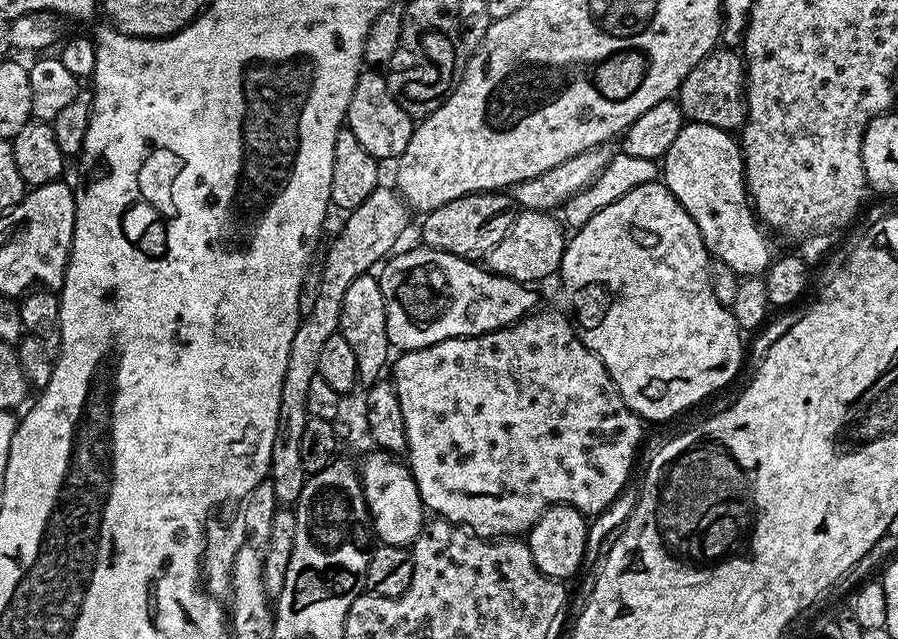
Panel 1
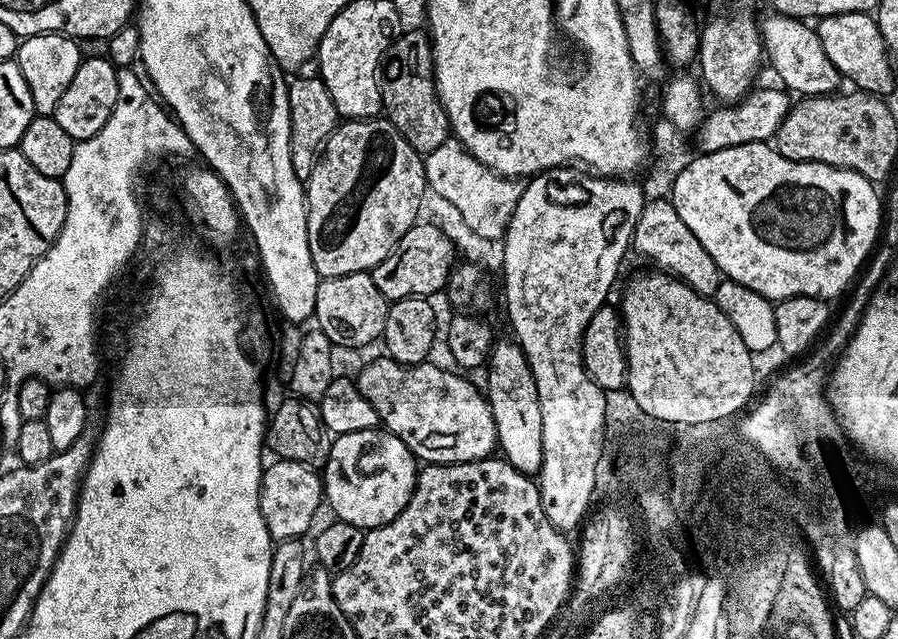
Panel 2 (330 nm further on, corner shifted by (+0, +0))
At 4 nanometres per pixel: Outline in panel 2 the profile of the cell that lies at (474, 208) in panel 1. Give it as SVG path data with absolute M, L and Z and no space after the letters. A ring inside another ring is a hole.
M413 224L406 234L402 234L402 238L398 238L394 250L390 250L390 254L386 254L386 258L382 258L371 273L374 286L378 286L378 290L390 302L411 296L432 298L435 292L445 291L448 275L457 260L458 253L452 242L437 227Z

